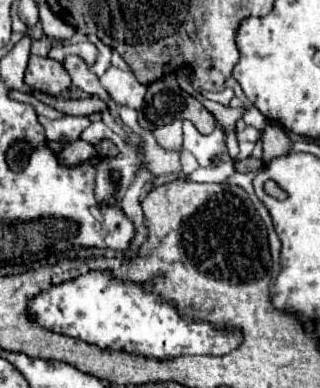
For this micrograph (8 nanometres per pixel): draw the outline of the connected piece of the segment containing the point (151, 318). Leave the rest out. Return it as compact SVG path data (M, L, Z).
M88 272L84 276L78 276L70 282L64 282L60 286L52 286L50 290L42 292L36 296L30 304L30 316L42 326L52 332L68 334L74 338L82 338L90 344L96 344L100 348L110 348L110 350L126 350L142 356L154 356L154 358L164 358L164 356L182 356L182 354L212 354L220 356L236 348L242 340L240 332L224 332L216 330L212 324L206 322L194 322L188 324L178 316L178 310L166 302L160 302L158 296L150 292L148 286L134 286L116 280L110 272Z

